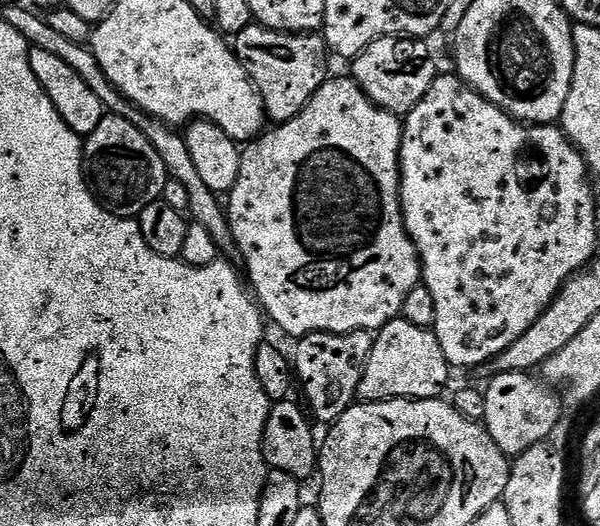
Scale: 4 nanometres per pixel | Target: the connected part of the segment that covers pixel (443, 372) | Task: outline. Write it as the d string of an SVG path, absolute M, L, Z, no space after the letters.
M404 317L388 322L375 335L376 343L371 343L364 360L362 380L358 384L360 402L389 402L391 398L435 398L448 382L450 367L446 356L442 356L442 344L438 344L431 329L423 330L410 324Z

